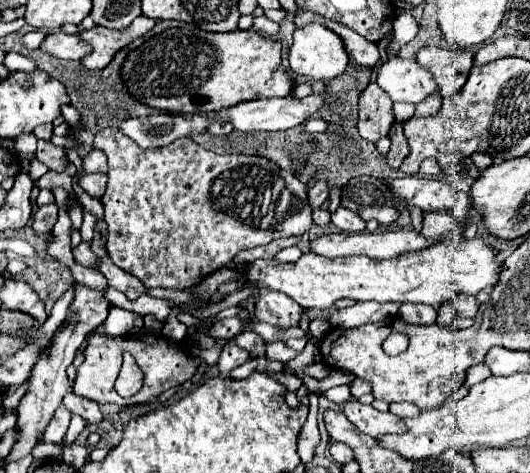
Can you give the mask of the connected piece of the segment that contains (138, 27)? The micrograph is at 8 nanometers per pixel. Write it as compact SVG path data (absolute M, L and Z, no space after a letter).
M138 16L128 28L122 28L122 30L110 30L110 28L102 28L102 26L94 26L92 30L82 30L80 38L92 48L92 52L80 60L80 66L88 68L88 70L104 68L108 64L108 60L112 60L112 56L122 46L126 46L132 40L136 40L138 36L146 34L154 24L156 24L154 18Z

